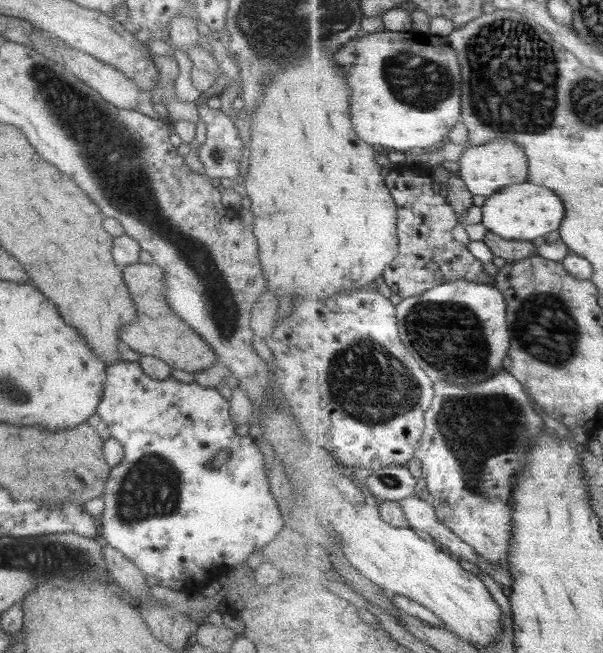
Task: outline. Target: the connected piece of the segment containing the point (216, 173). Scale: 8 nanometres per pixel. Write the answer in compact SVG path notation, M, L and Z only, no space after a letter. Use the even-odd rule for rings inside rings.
M203 100L197 106L198 116L206 128L205 140L196 151L205 169L204 174L224 183L235 179L243 144L233 118L227 117L220 109L209 108Z

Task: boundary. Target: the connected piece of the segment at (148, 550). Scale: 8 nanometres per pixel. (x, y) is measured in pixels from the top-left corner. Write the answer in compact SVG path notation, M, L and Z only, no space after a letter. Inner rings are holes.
M119 360L115 364L107 365L105 372L106 380L96 413L110 431L110 437L117 440L117 443L121 443L124 455L119 464L110 467L110 473L103 484L104 489L100 496L104 508L99 515L101 517L101 536L107 545L121 552L149 581L159 584L161 587L166 586L171 590L177 590L177 592L186 594L188 599L194 600L204 585L221 578L228 568L238 566L243 560L246 560L249 554L259 550L263 544L273 541L283 530L282 526L285 523L283 513L279 511L273 496L271 496L269 481L263 470L263 455L257 447L258 440L248 436L236 436L236 426L233 425L229 416L229 402L213 388L204 388L196 383L184 384L172 377L164 380L153 380L141 371L137 361ZM220 450L228 450L230 456L227 457L224 465L215 468L210 460Z

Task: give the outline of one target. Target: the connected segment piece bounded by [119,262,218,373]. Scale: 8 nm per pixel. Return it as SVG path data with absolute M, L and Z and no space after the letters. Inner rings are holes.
M137 262L121 269L122 279L128 288L137 316L137 320L119 328L119 338L123 336L121 340L127 348L139 354L160 358L171 369L189 373L201 372L218 361L212 348L168 307L163 293L164 274L155 262L151 265Z

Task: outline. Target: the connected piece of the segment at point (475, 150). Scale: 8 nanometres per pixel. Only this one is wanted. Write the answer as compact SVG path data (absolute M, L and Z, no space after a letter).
M505 137L467 148L459 160L459 165L460 177L475 196L493 196L496 192L501 192L502 188L528 181L529 161L524 148L515 140L507 140Z

